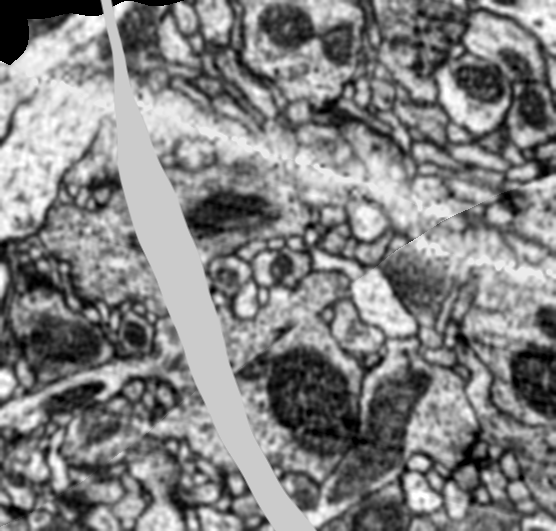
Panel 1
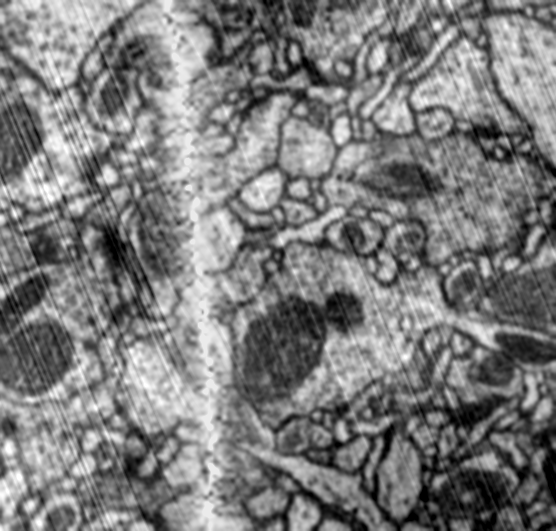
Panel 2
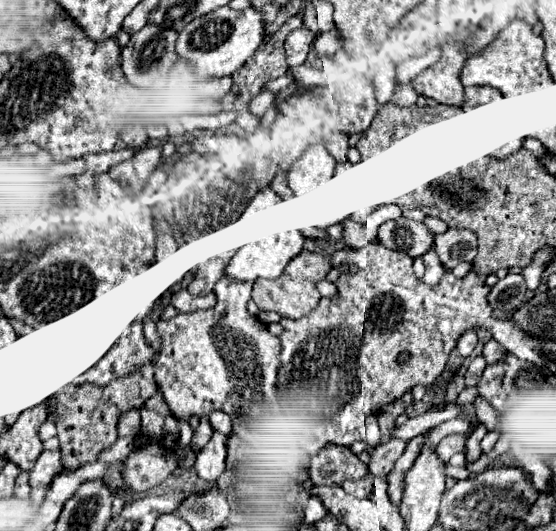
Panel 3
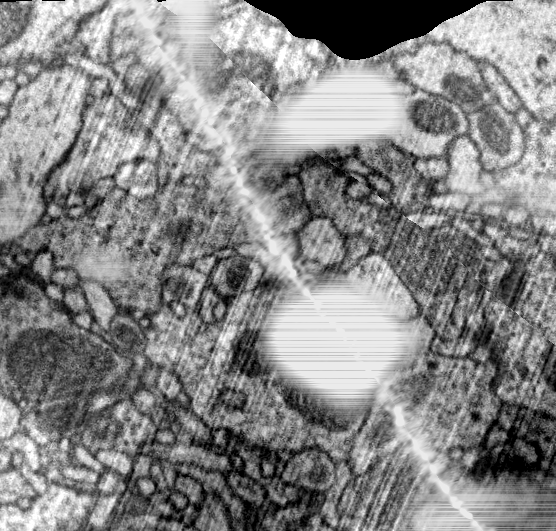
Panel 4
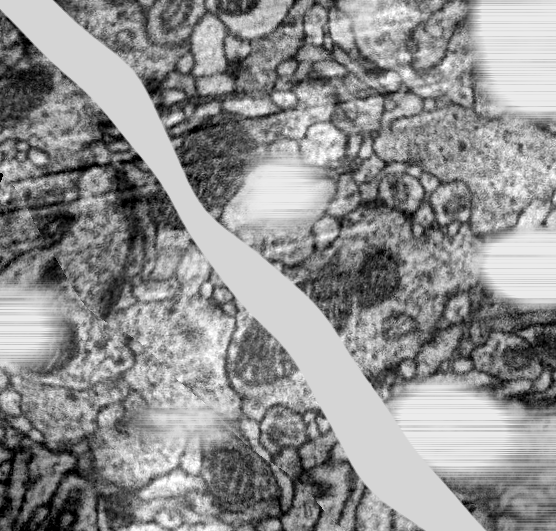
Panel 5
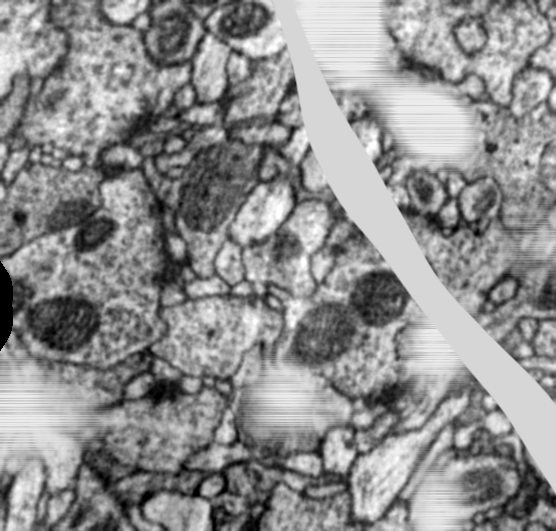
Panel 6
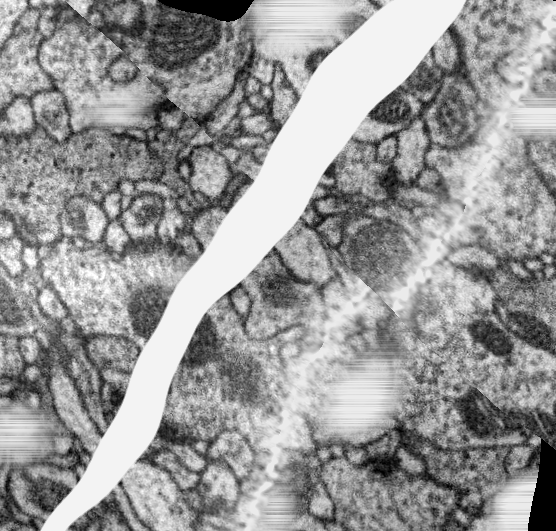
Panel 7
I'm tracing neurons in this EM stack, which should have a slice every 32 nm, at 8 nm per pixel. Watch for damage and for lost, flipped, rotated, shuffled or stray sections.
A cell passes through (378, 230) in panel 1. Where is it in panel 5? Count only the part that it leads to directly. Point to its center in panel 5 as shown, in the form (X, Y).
(326, 142)

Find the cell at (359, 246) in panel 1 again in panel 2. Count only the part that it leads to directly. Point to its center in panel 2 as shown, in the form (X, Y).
(254, 221)

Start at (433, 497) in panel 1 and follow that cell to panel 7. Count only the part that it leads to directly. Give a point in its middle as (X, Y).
(319, 506)

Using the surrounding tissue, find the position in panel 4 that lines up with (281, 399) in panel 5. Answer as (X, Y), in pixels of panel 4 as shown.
(312, 439)

